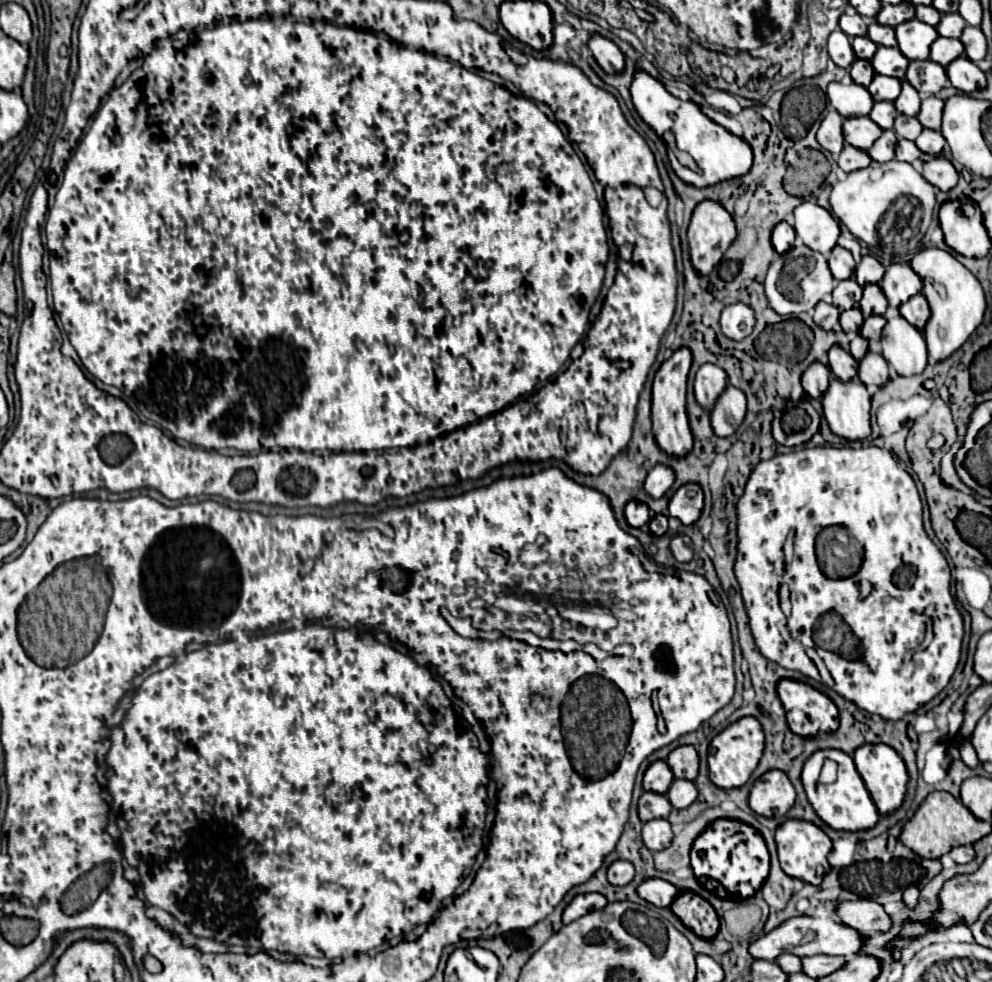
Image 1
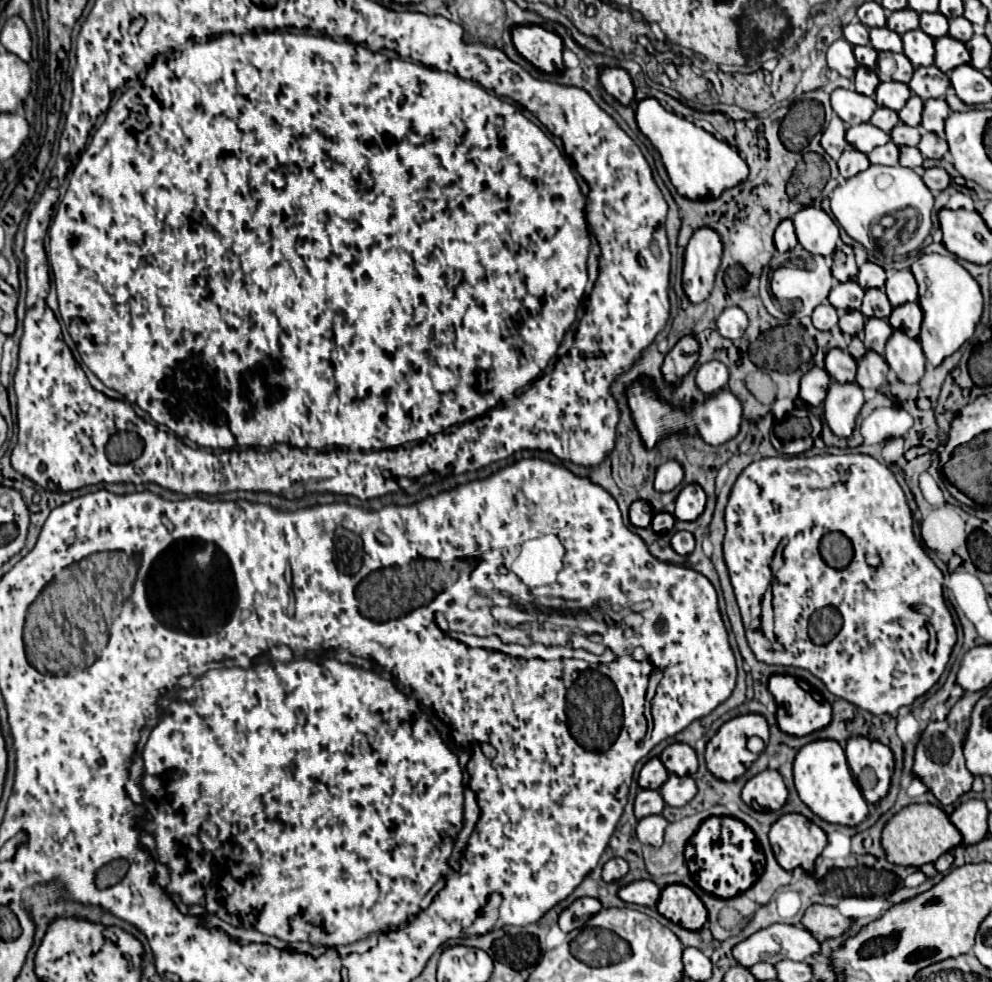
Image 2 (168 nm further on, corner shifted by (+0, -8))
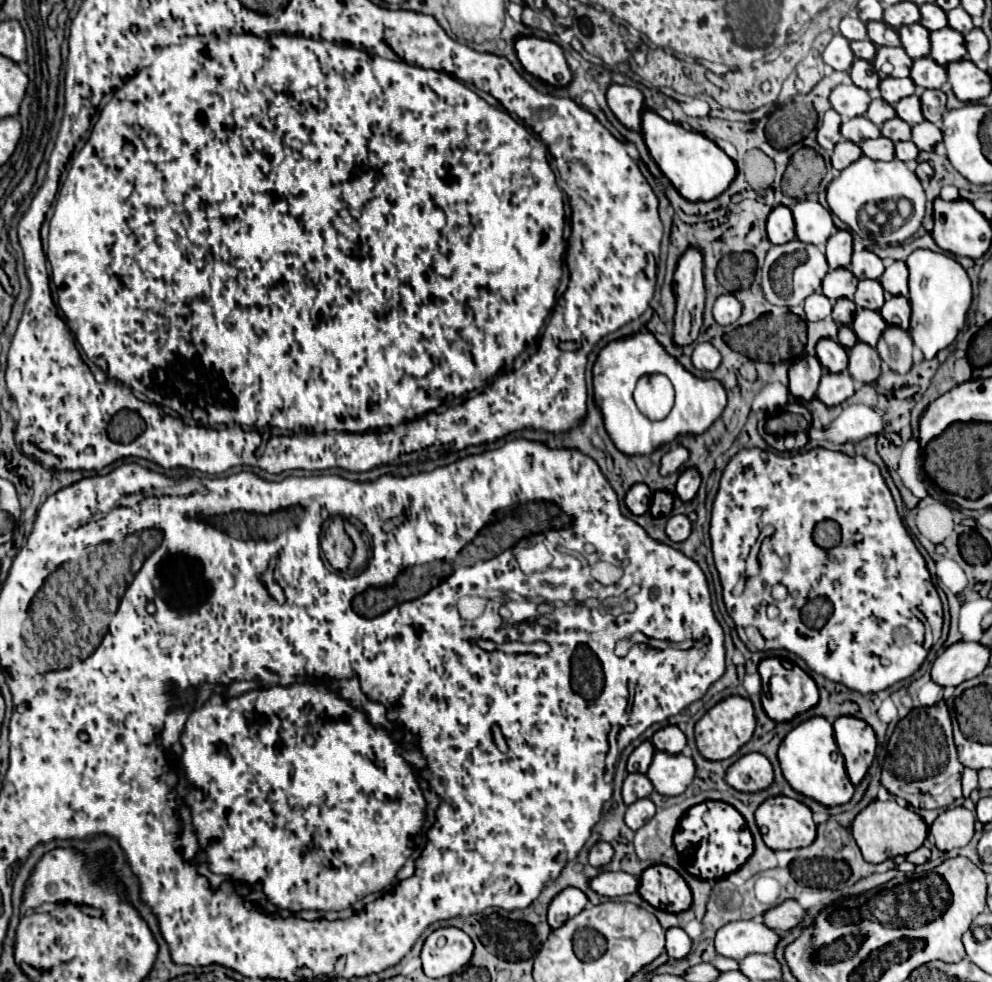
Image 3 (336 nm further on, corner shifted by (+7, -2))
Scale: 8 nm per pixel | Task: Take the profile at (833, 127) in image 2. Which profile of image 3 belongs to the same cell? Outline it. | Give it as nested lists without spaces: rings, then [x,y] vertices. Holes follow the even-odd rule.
[[[830,109],[830,111],[824,113],[822,123],[818,125],[818,143],[828,153],[832,153],[832,149],[834,149],[834,145],[838,141],[842,141],[842,135],[840,135],[840,115],[834,109]]]

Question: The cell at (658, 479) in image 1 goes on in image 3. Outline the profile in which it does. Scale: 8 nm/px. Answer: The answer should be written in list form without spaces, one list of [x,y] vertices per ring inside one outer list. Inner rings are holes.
[[[676,447],[668,451],[662,461],[660,461],[660,475],[672,475],[676,473],[688,459],[688,449],[686,447]]]

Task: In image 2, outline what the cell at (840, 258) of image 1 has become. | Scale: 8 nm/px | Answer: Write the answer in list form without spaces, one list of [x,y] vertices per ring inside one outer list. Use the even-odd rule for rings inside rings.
[[[839,245],[833,253],[833,277],[837,277],[837,281],[849,281],[855,279],[857,275],[857,263],[855,263],[855,255],[853,255],[853,247],[849,245]]]

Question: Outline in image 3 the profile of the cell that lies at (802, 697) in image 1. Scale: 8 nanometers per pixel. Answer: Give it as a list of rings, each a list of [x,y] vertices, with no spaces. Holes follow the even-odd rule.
[[[768,657],[758,665],[758,673],[762,677],[762,705],[770,719],[780,723],[792,721],[800,713],[806,713],[808,709],[818,705],[818,687],[814,679],[808,673],[804,673],[798,665],[794,665],[792,669],[786,669],[782,667],[778,657]]]

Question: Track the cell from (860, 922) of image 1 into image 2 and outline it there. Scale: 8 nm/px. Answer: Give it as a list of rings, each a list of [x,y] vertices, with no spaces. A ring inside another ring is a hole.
[[[811,905],[811,907],[807,907],[807,911],[801,917],[801,925],[817,941],[841,935],[849,927],[849,923],[851,923],[849,917],[841,915],[833,907],[825,907],[825,905]]]

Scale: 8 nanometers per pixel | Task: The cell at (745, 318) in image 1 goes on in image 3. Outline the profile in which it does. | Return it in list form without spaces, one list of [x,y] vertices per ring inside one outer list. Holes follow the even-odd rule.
[[[720,295],[714,303],[714,321],[718,325],[732,325],[738,321],[742,305],[734,295]]]

